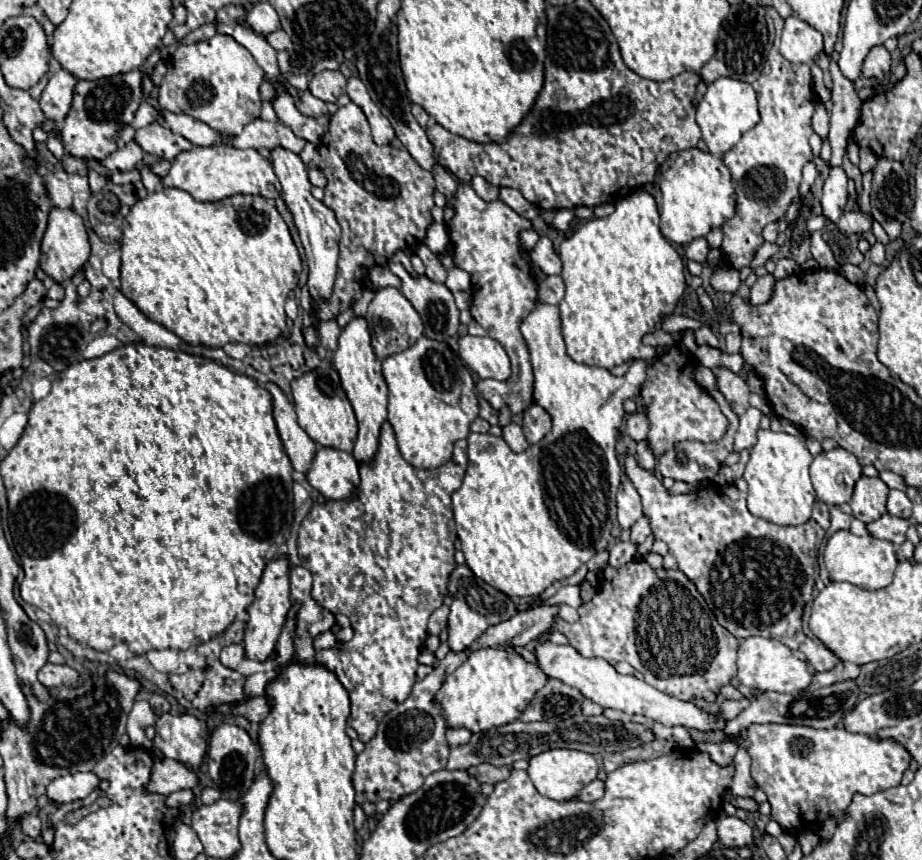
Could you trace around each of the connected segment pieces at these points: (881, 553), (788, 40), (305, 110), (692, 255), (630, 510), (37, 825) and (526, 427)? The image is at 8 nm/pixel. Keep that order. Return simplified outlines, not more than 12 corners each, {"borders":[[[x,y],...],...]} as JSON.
{"borders":[[[839,530],[823,560],[831,580],[863,590],[893,582],[891,542]],[[799,16],[785,20],[779,48],[793,64],[813,62],[823,36]],[[309,90],[299,96],[297,110],[317,118],[327,112],[327,104]],[[697,238],[687,246],[687,258],[707,260],[707,240]],[[629,482],[617,492],[617,518],[631,528],[641,514],[641,496]],[[27,814],[21,830],[31,836],[41,836],[41,820],[37,814]],[[539,404],[523,412],[523,432],[535,444],[551,432],[551,416]]]}

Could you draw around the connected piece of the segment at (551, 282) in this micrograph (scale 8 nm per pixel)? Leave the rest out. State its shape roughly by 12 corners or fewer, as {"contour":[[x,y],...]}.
{"contour":[[547,276],[537,286],[537,298],[559,304],[565,296],[561,276]]}

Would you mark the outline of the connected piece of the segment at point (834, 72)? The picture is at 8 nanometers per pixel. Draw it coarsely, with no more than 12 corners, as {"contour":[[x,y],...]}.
{"contour":[[831,60],[833,104],[829,166],[841,166],[859,120],[855,82]]}

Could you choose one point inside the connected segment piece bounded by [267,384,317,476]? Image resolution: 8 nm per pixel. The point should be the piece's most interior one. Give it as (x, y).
(300, 448)

